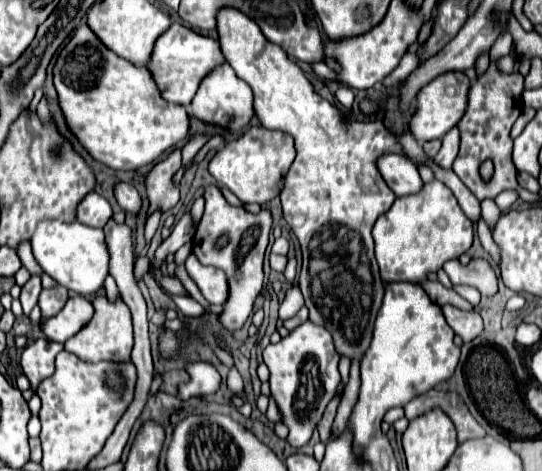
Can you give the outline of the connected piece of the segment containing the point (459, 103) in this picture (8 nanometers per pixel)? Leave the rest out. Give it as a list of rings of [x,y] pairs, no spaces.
[[[450,72],[434,78],[434,82],[426,84],[418,92],[418,110],[410,122],[412,136],[424,144],[434,138],[444,138],[458,122],[462,120],[462,114],[466,112],[466,94],[470,94],[470,80],[464,72]]]

